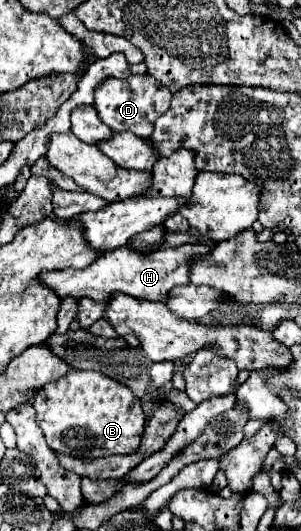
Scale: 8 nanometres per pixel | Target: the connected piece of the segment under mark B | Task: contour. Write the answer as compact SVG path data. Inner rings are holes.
M72 369L66 377L46 383L34 397L36 423L46 443L56 451L82 459L134 453L144 433L146 417L140 411L140 399L126 385L104 377L98 371Z

